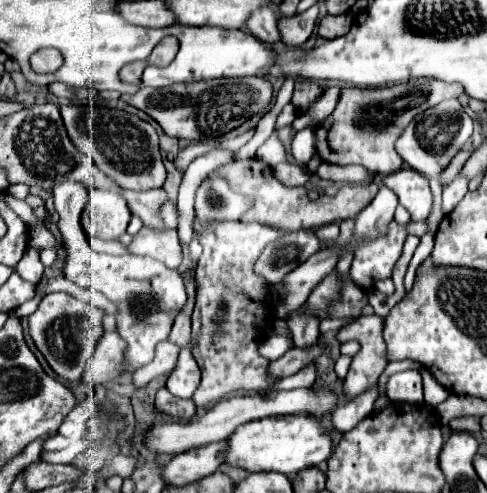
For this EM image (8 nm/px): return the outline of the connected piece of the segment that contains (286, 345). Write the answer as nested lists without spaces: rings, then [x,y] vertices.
[[[276,336],[276,338],[268,338],[264,340],[264,344],[260,346],[260,354],[268,356],[268,360],[273,361],[280,358],[284,352],[288,352],[294,346],[294,342],[286,336]]]

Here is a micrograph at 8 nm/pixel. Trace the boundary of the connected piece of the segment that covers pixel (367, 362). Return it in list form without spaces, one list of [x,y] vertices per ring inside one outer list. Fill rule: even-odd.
[[[372,314],[372,316],[356,318],[338,332],[340,342],[346,340],[360,342],[360,352],[354,356],[350,372],[344,380],[344,394],[348,398],[354,398],[356,394],[364,392],[370,384],[374,384],[388,364],[386,344],[382,336],[383,327],[384,318]]]

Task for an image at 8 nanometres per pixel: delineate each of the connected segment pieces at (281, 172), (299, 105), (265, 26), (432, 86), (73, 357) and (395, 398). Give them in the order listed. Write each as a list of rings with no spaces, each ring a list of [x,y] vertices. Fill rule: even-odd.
[[[278,164],[272,170],[274,170],[276,180],[284,184],[286,188],[294,188],[294,180],[308,180],[308,176],[298,164]]]
[[[298,80],[296,88],[294,88],[294,96],[292,96],[292,104],[296,106],[298,114],[304,114],[306,108],[310,106],[310,102],[314,102],[316,96],[322,94],[322,88],[316,82],[306,82],[306,80]]]
[[[260,8],[256,10],[248,22],[246,22],[246,28],[262,42],[266,44],[276,44],[276,42],[282,42],[280,38],[280,30],[278,30],[278,14],[270,8]]]
[[[410,80],[406,84],[390,88],[344,88],[340,92],[334,112],[320,124],[324,130],[316,134],[316,152],[322,160],[336,166],[358,164],[364,166],[374,178],[390,176],[402,168],[400,154],[394,144],[400,138],[400,132],[408,126],[422,108],[436,106],[446,98],[456,98],[462,94],[458,84],[450,86],[438,80]]]
[[[54,292],[46,294],[42,302],[38,304],[38,310],[28,318],[30,336],[36,344],[36,348],[42,352],[50,368],[68,382],[80,382],[84,374],[84,364],[92,354],[92,348],[96,340],[102,336],[102,310],[78,304],[72,296],[66,292]]]
[[[416,370],[396,372],[386,382],[386,396],[392,402],[406,402],[406,404],[422,404],[422,378]]]

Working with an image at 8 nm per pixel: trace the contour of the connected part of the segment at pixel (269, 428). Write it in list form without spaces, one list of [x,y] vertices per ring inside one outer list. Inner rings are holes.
[[[308,414],[268,416],[244,424],[228,438],[226,464],[250,470],[250,472],[280,472],[294,476],[304,468],[318,466],[332,454],[332,436],[322,420]]]

